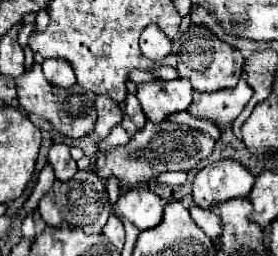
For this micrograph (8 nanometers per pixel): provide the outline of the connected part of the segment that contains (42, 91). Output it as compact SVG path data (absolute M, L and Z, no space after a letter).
M34 65L20 79L16 79L16 85L18 85L20 107L28 115L36 115L36 117L48 121L62 135L72 137L72 139L80 139L80 137L88 135L94 129L94 123L96 123L96 105L94 105L94 101L96 101L96 97L92 93L86 93L86 89L82 89L80 85L74 85L70 89L52 87L44 79L40 65Z

